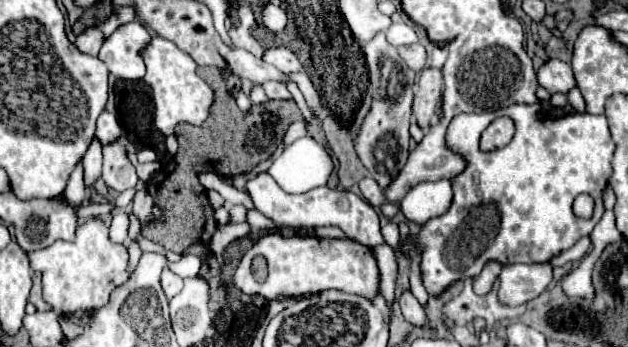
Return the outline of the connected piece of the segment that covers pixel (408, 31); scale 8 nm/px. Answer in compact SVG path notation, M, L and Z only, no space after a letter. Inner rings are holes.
M404 22L392 24L388 28L388 32L386 32L386 38L388 38L388 42L392 46L402 46L402 44L414 44L414 42L418 42L418 36L416 36L414 28L408 26L408 24L404 24Z

